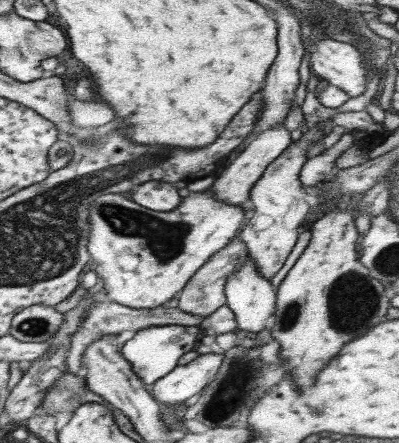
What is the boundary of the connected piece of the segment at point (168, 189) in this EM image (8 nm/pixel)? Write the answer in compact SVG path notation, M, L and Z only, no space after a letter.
M148 180L136 186L130 199L146 209L167 212L180 203L181 198L176 191L170 183Z

